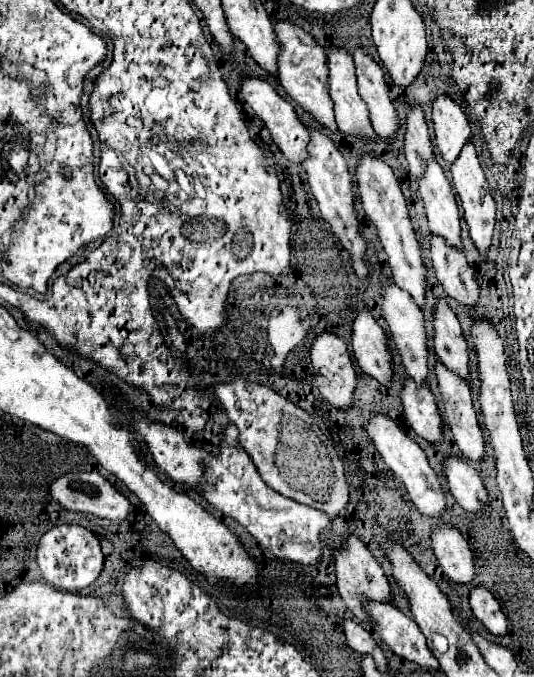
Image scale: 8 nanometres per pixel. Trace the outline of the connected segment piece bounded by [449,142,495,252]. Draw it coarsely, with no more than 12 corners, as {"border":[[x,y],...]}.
{"border":[[467,142],[449,164],[471,240],[485,252],[495,200]]}

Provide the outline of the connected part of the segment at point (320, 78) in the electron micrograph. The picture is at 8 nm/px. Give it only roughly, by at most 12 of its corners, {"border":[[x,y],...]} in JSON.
{"border":[[273,20],[281,86],[335,132],[323,48]]}

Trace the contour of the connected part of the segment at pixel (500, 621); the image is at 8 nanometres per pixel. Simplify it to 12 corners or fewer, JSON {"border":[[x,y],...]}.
{"border":[[485,586],[469,592],[473,614],[485,628],[503,636],[507,620]]}

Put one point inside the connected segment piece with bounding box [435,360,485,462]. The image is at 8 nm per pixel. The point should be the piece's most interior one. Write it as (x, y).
(461, 416)

